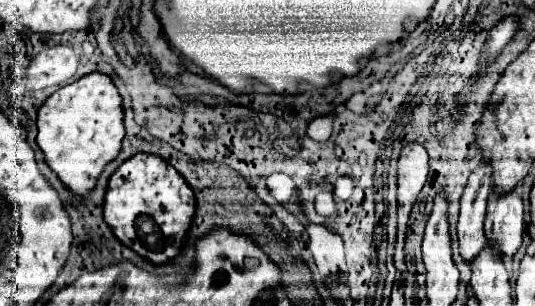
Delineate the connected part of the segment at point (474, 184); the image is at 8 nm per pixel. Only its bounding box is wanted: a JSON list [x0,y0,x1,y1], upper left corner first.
[457,162,491,262]

